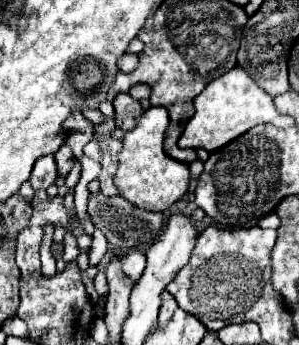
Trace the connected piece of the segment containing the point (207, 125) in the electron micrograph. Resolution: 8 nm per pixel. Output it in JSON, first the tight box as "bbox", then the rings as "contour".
{"bbox":[179,66,281,152],"contour":[[[235,66],[227,74],[215,78],[215,82],[205,86],[205,90],[193,100],[193,104],[195,104],[195,114],[187,122],[179,138],[179,146],[205,148],[207,152],[225,146],[227,142],[235,140],[237,136],[241,136],[243,132],[251,130],[257,124],[267,124],[267,122],[275,124],[281,116],[275,110],[273,96],[263,92],[263,88],[259,88],[241,66]]]}

